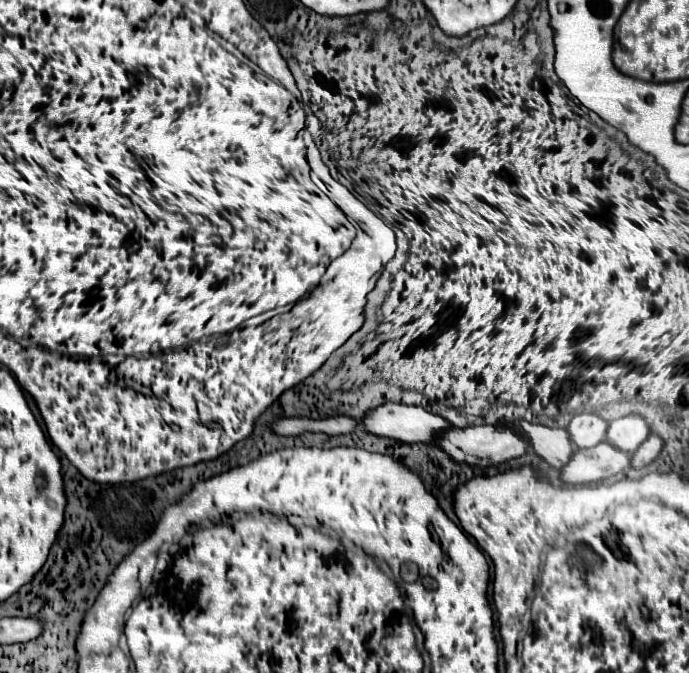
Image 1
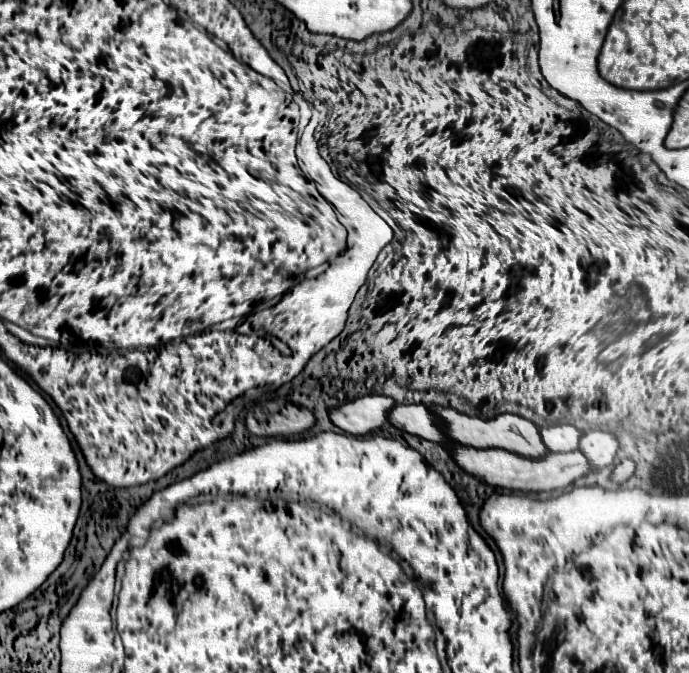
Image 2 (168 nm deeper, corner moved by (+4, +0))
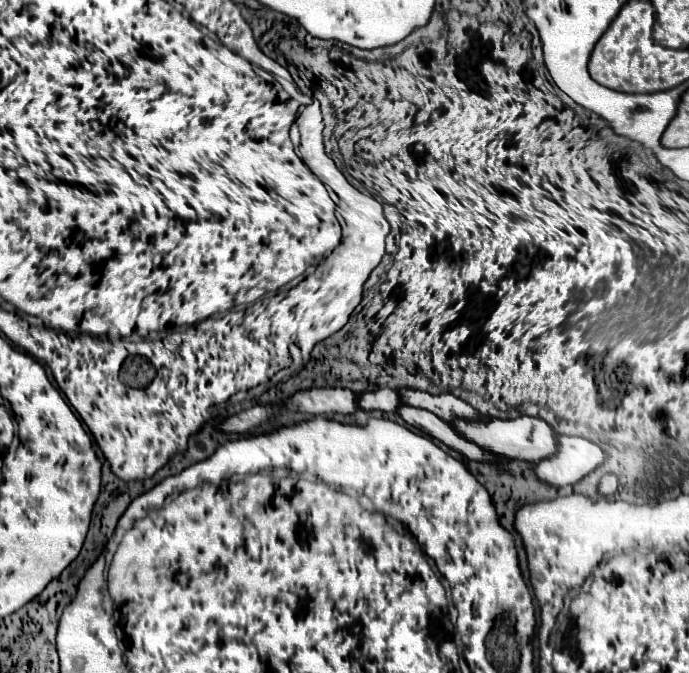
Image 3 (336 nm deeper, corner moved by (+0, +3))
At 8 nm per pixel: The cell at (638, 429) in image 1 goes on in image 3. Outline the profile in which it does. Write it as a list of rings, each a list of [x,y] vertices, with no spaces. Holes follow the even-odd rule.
[[[558,436],[558,442],[558,454],[536,466],[538,478],[552,486],[574,484],[606,462],[606,452],[588,438]]]

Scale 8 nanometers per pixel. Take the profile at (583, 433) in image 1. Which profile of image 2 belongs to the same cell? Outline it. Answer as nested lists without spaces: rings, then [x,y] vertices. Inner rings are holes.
[[[554,425],[554,427],[540,427],[542,443],[550,453],[568,453],[578,447],[582,431],[572,425]]]

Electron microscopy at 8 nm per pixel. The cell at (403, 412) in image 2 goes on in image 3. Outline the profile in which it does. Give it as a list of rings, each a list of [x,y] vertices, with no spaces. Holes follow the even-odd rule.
[[[390,388],[362,394],[358,402],[360,402],[362,410],[380,410],[380,412],[396,412],[402,406],[398,392],[390,390]]]

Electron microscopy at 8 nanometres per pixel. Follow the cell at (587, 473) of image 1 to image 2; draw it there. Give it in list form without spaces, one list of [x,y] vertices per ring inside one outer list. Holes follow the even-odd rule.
[[[448,441],[448,451],[452,459],[470,475],[476,479],[510,489],[510,491],[552,491],[552,489],[564,489],[570,483],[574,483],[578,477],[588,475],[592,469],[586,461],[586,457],[580,451],[570,451],[570,453],[548,453],[544,459],[530,459],[524,455],[514,455],[510,451],[498,451],[498,449],[476,449],[476,447],[466,447],[462,443]]]

